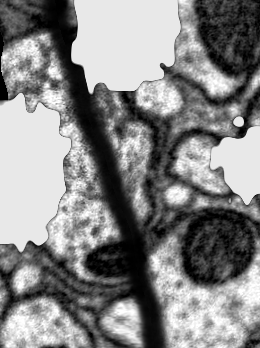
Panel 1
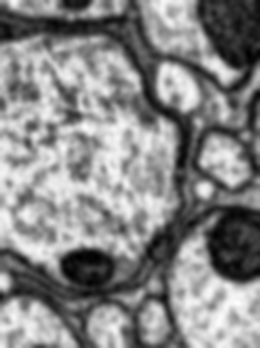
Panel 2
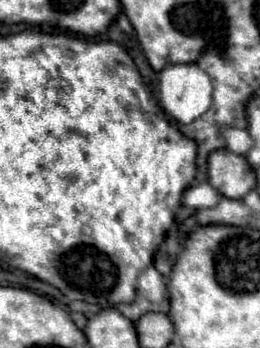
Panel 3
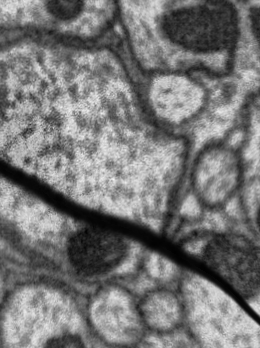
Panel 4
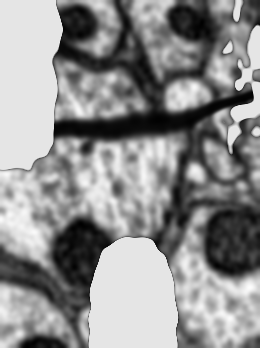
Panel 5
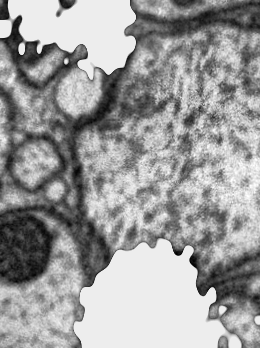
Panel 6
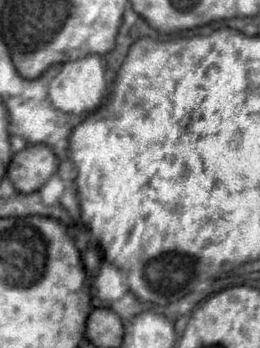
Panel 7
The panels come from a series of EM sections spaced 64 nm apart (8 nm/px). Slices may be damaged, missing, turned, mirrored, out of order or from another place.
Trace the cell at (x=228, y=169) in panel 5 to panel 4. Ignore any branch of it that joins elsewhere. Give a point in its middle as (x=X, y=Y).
(x=217, y=175)

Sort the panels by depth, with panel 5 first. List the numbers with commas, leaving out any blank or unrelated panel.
5, 3, 4, 7, 6, 2, 1

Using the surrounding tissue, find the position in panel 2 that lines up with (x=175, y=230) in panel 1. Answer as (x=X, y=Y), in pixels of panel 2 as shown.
(x=203, y=223)

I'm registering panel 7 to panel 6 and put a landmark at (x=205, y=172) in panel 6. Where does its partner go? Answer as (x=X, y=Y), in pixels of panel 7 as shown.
(x=204, y=174)

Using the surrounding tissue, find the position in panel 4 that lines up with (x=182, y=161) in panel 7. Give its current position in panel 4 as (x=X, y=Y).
(x=63, y=176)

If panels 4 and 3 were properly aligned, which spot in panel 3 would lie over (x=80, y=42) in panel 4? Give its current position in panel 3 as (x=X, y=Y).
(x=84, y=35)

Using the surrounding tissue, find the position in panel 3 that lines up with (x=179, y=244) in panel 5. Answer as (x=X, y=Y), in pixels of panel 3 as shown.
(x=180, y=262)

